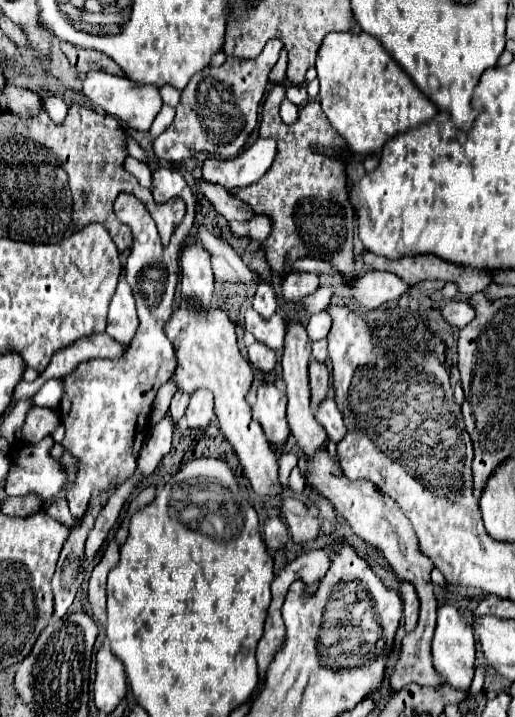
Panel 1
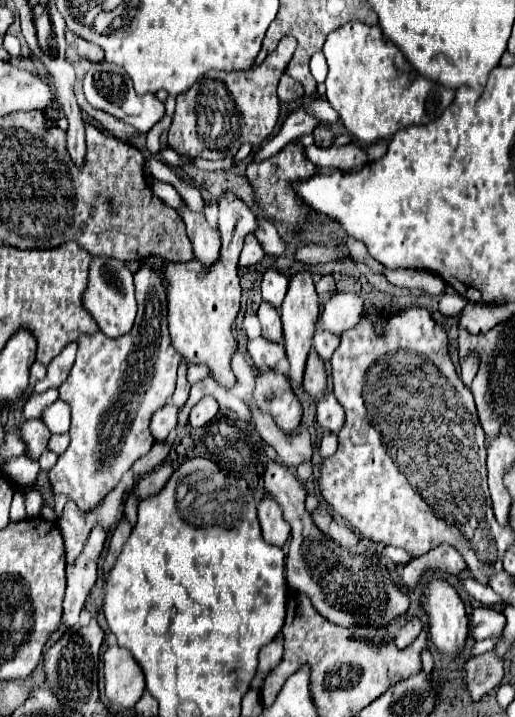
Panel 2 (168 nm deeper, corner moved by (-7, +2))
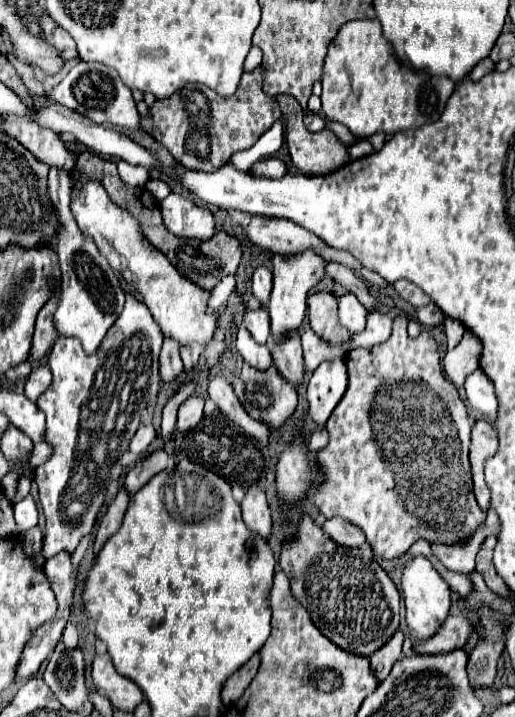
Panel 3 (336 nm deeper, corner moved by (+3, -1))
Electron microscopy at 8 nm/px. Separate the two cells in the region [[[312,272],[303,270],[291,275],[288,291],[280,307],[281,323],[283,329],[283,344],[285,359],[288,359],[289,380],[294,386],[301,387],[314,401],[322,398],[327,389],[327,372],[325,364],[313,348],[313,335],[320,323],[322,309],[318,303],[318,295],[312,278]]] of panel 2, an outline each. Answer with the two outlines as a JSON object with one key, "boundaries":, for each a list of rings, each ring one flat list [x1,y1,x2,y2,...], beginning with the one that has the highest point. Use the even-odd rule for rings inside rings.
{"boundaries":[[[303,270,291,275,288,291,280,307,281,323,283,329,283,344,285,347,285,359,288,359,289,380,294,386,301,387,304,376,304,368,309,351,313,348,313,335,320,323,322,309,318,303,318,295,312,278,312,272]],[[314,348,309,351,304,368,304,376,301,388,307,392,314,401,322,398,327,389,327,372,325,371,324,362,316,353]]]}

